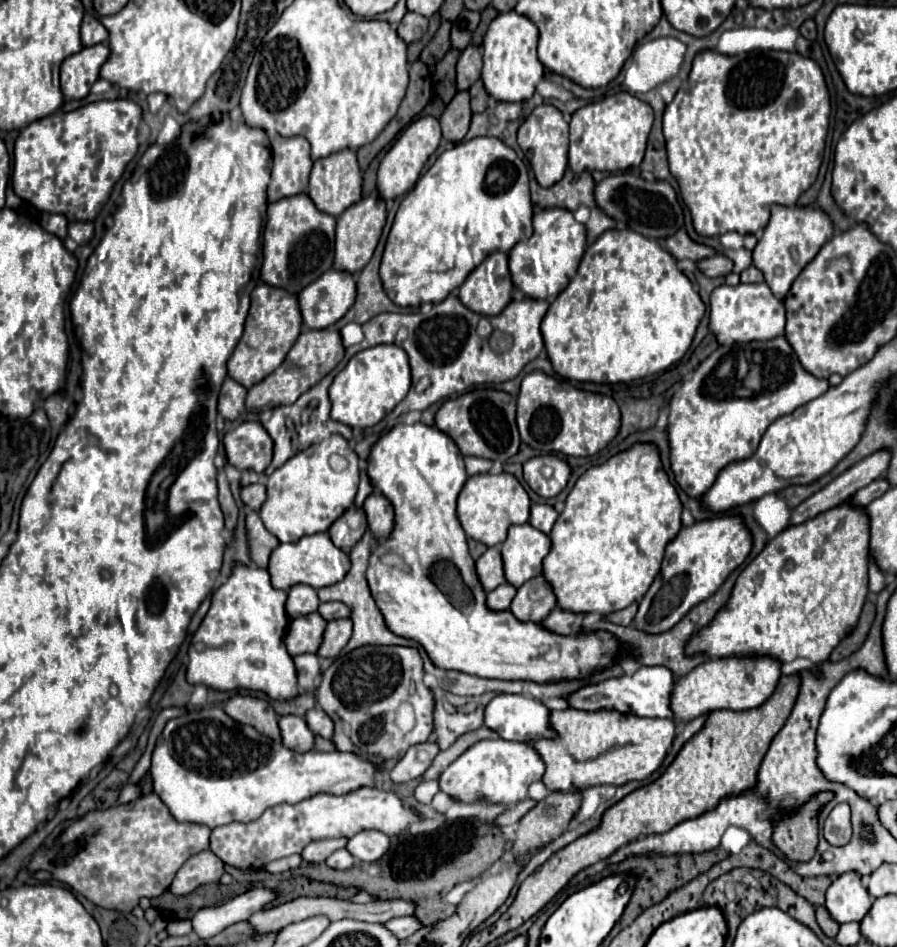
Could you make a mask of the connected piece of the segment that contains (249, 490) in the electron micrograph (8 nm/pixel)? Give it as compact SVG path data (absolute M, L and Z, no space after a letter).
M264 483L244 485L242 487L242 501L252 509L260 509L262 503L266 501L266 485Z

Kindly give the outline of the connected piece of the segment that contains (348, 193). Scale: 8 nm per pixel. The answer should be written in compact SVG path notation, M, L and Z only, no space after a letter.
M342 149L338 153L332 153L328 157L314 161L314 169L310 173L308 195L320 211L334 215L334 217L344 213L348 205L354 205L356 201L360 201L362 199L362 171L358 167L356 153L352 149Z

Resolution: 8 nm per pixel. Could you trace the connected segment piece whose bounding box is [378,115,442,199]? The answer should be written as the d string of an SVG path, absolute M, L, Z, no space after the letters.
M426 115L426 117L412 121L406 127L406 131L394 141L394 145L384 155L384 159L380 161L380 167L378 167L378 193L380 193L380 197L394 199L398 195L408 193L416 185L428 157L438 149L440 139L442 139L442 131L440 131L440 123L436 117Z

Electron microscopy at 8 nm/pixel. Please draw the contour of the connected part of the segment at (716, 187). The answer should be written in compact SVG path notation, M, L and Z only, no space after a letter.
M712 49L698 53L694 57L688 81L678 89L674 101L664 111L664 137L668 143L670 173L678 179L682 199L688 205L692 219L694 219L694 229L706 237L724 235L728 231L738 231L742 235L758 233L768 225L772 205L796 205L798 197L818 177L818 169L820 169L822 153L824 153L824 141L826 141L826 133L828 133L828 119L830 119L830 95L828 95L828 87L826 87L822 69L814 59L802 57L794 51L754 51L754 53L734 55L734 57L722 55Z

